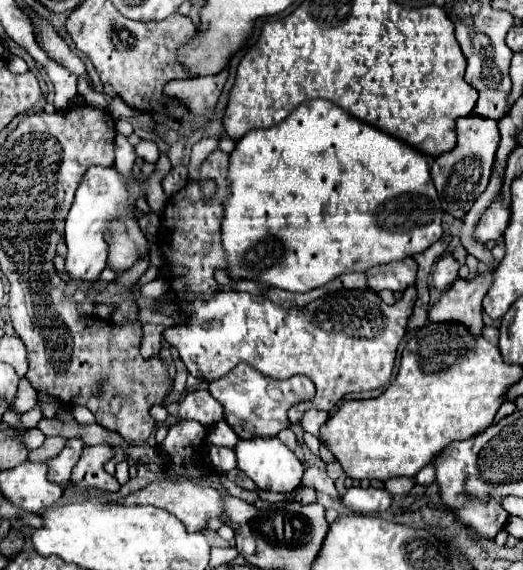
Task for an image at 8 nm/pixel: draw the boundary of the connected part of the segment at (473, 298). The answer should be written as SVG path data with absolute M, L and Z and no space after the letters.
M494 271L478 275L472 281L456 279L454 285L434 303L428 317L432 323L460 323L470 329L474 337L482 335L482 299L492 285Z

